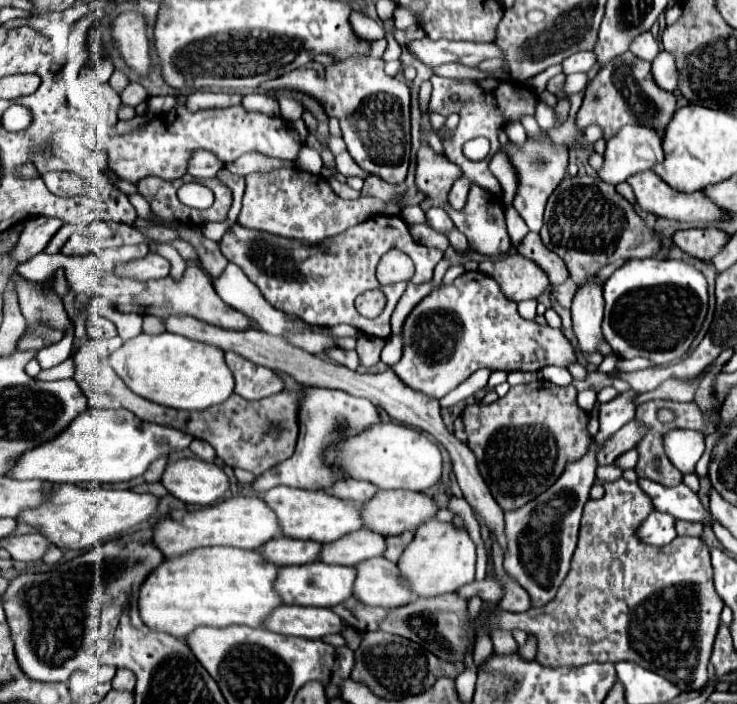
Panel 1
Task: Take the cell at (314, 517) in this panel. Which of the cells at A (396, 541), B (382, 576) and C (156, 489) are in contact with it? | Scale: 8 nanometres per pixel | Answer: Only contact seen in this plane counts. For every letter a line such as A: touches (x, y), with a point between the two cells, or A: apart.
A: apart
B: apart
C: apart

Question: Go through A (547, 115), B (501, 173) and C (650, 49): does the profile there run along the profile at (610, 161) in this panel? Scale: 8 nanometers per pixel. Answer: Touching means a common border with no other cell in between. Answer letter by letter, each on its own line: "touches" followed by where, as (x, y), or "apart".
A: apart
B: apart
C: apart

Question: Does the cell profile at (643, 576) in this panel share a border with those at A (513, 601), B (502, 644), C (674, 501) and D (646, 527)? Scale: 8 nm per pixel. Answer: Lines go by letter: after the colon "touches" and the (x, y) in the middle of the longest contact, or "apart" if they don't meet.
A: touches (511, 611)
B: touches (501, 628)
C: touches (645, 494)
D: touches (647, 543)

